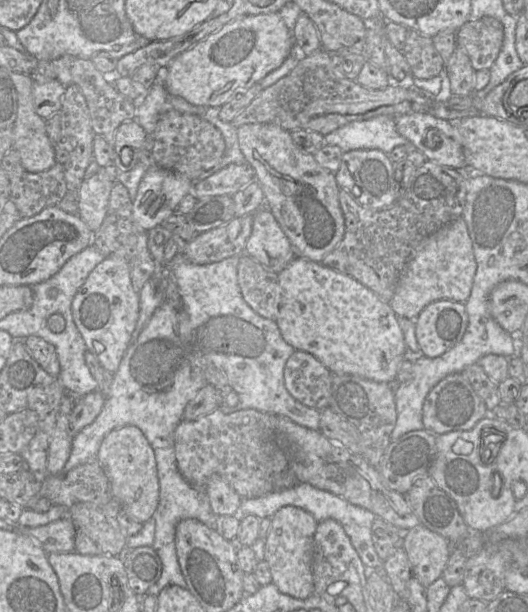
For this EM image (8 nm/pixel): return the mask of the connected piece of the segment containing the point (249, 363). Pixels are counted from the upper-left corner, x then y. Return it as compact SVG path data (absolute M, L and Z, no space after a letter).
M181 252L167 264L166 273L173 275L179 287L183 308L176 311L167 303L162 302L155 310L137 340L129 345L118 370L114 373L101 412L91 424L74 436L69 458L61 473L57 474L65 474L78 465L97 459L96 456L104 437L116 428L133 425L143 432L154 451L159 480L159 502L152 517L155 520L152 548L162 563L161 576L148 589L147 594L157 596L166 585L171 584L187 588L175 546L176 526L181 520L199 520L222 534L220 517L213 512L205 489L192 486L182 477L178 471L175 456L175 429L183 420L184 409L188 402L208 384L204 373L207 365L214 365L225 372L231 389L238 394L239 403L236 405L238 411L255 409L269 414L284 415L300 426L319 431L320 411L293 398L285 387L284 368L296 349L283 339L275 321L257 314L244 300L238 284L239 260L240 256L236 255L220 262L198 265L189 261Z

